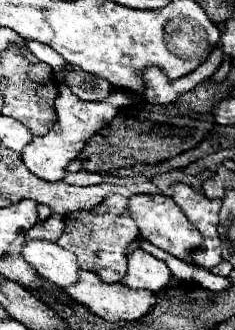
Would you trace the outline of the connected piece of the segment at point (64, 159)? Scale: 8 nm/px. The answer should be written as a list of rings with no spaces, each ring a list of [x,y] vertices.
[[[58,83],[58,95],[54,99],[54,105],[58,115],[58,121],[54,123],[54,127],[46,135],[34,137],[22,153],[22,161],[26,163],[26,167],[44,181],[60,181],[64,177],[64,167],[82,151],[84,141],[90,139],[96,131],[100,131],[100,127],[108,125],[114,119],[114,107],[120,107],[120,105],[114,105],[114,97],[108,97],[100,103],[82,101],[64,83]]]

